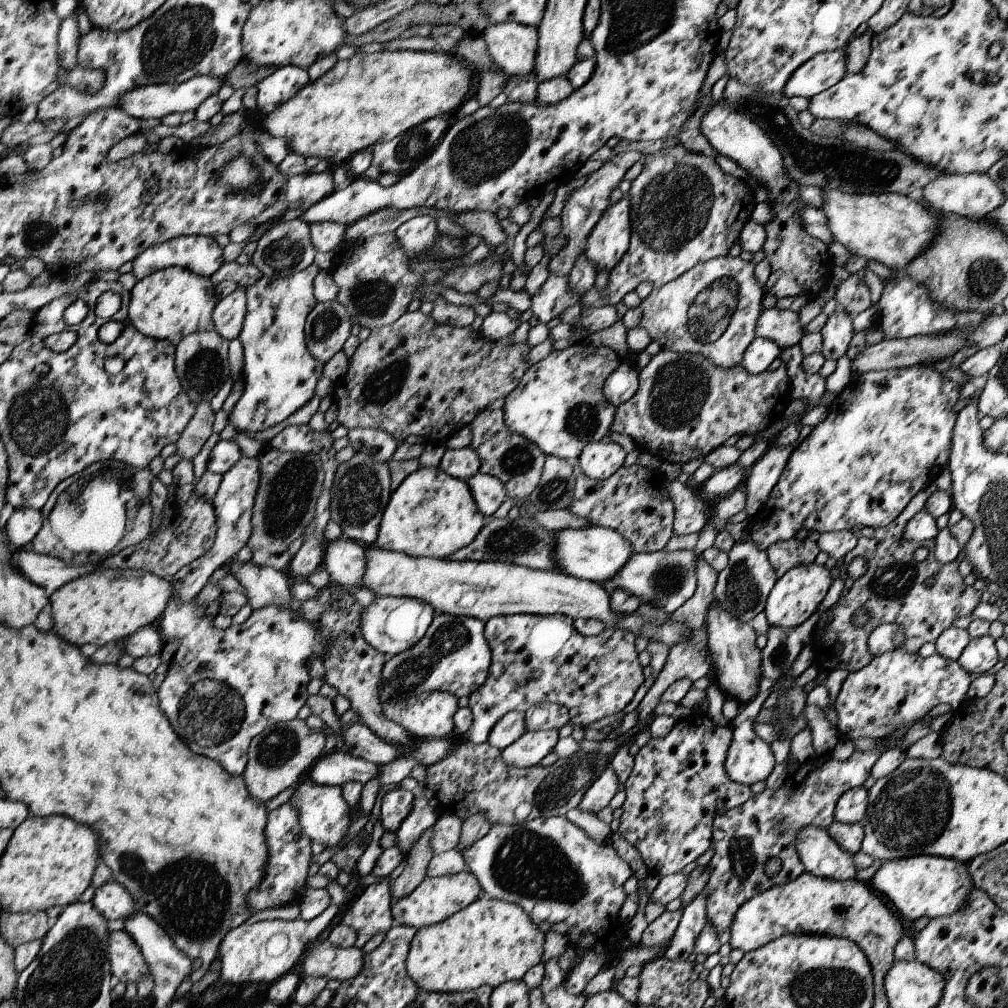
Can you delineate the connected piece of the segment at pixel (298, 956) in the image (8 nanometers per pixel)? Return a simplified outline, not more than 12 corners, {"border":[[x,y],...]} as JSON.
{"border":[[258,921],[219,948],[221,983],[276,982],[330,929],[311,921]]}

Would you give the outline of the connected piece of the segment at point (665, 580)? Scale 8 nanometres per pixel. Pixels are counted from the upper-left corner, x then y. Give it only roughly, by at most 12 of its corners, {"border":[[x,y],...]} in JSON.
{"border":[[695,549],[632,553],[602,586],[671,615],[699,585]]}

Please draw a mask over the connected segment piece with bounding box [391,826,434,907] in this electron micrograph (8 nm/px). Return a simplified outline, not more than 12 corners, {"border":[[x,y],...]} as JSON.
{"border":[[433,826],[406,855],[407,866],[393,880],[391,906],[412,894],[427,877],[434,856]]}

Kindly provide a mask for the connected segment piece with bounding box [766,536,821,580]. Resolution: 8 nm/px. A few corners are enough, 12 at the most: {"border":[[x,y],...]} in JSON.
{"border":[[794,536],[766,551],[778,580],[814,563],[821,550]]}

